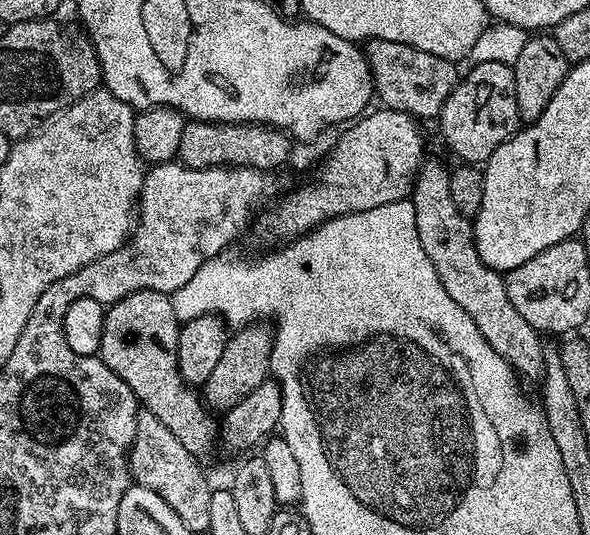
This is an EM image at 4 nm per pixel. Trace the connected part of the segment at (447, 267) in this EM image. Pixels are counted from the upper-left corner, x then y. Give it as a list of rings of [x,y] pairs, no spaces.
[[[425,163],[412,186],[410,207],[414,222],[418,226],[422,250],[426,250],[426,258],[434,262],[434,270],[442,286],[446,286],[446,294],[450,294],[450,298],[454,298],[454,302],[458,302],[458,306],[462,306],[462,310],[470,314],[474,326],[482,330],[482,338],[490,342],[490,346],[512,367],[517,377],[525,381],[539,381],[546,355],[545,349],[542,350],[540,346],[541,337],[535,328],[529,326],[526,318],[522,318],[522,314],[514,310],[510,297],[506,295],[504,276],[488,268],[486,262],[482,262],[472,233],[473,221],[458,214],[458,206],[454,206],[450,198],[448,173],[447,167]]]

